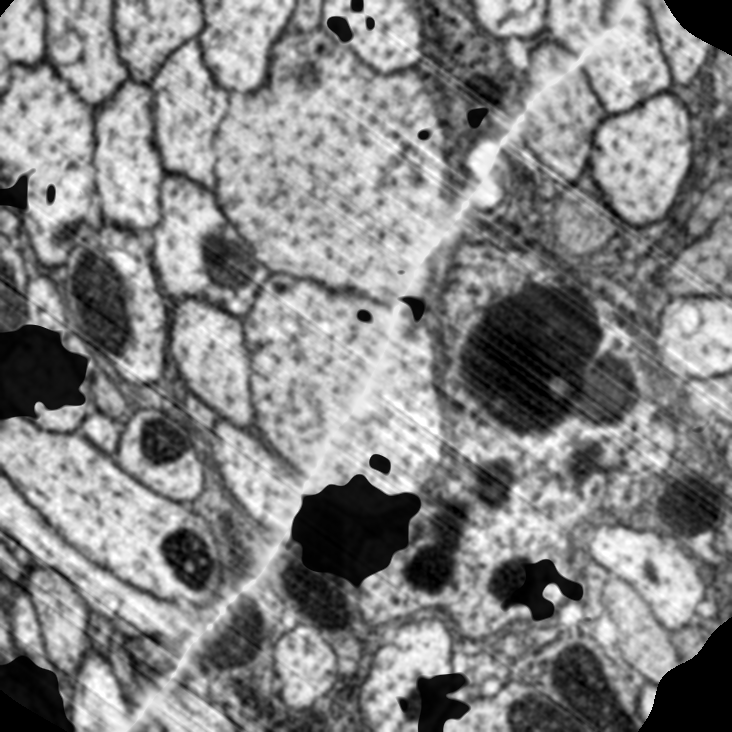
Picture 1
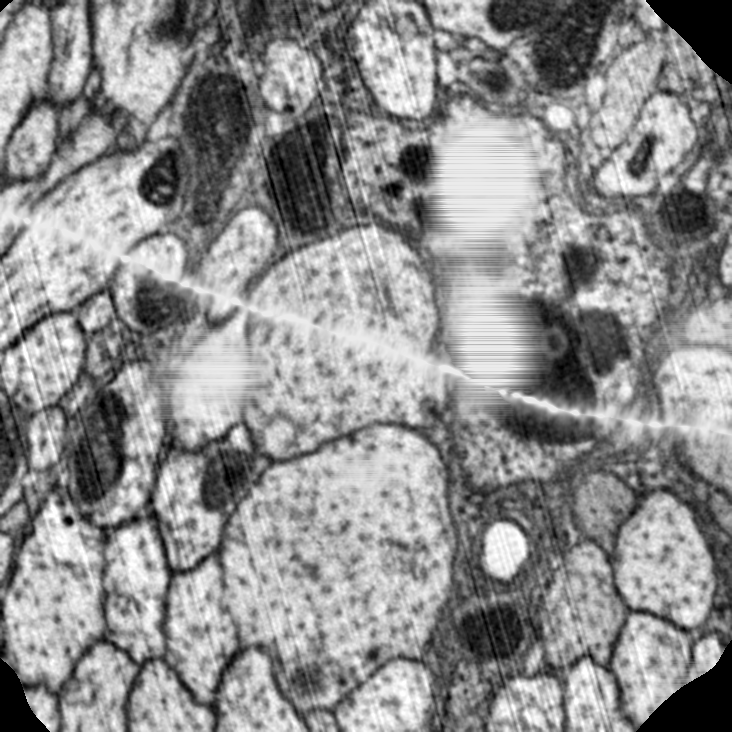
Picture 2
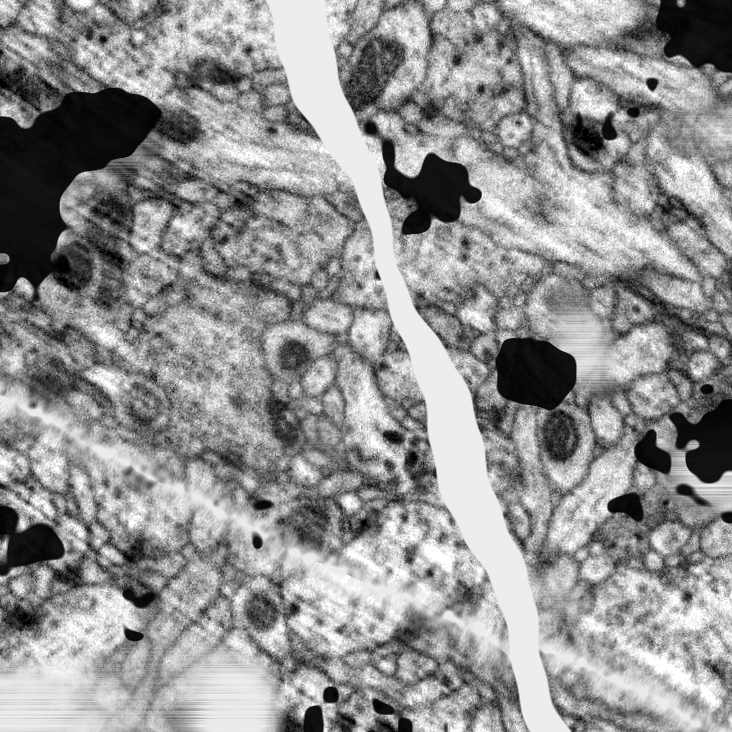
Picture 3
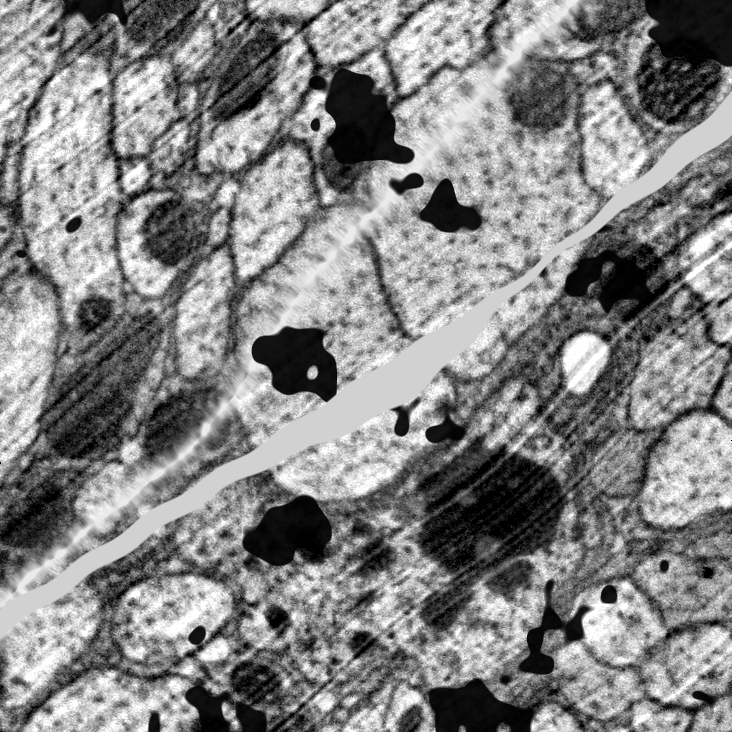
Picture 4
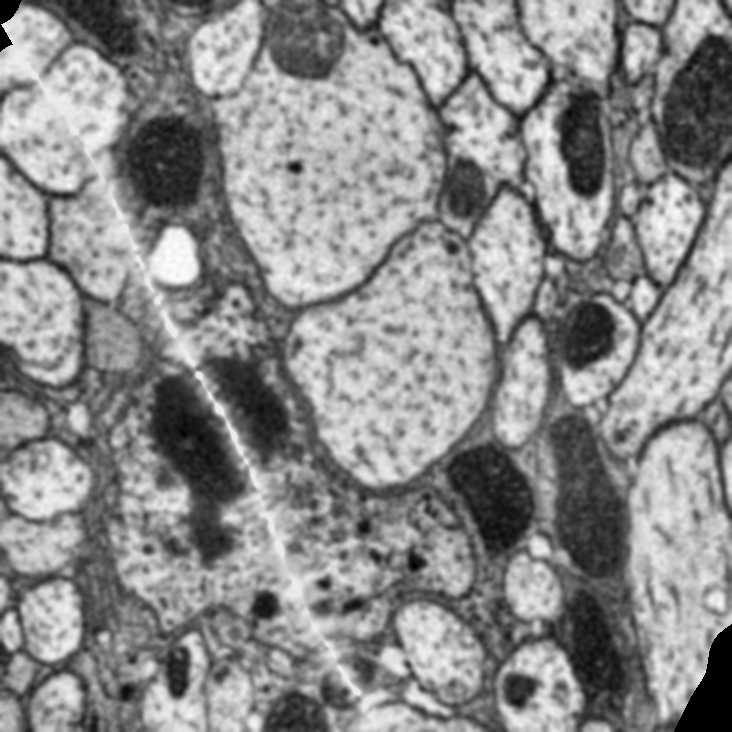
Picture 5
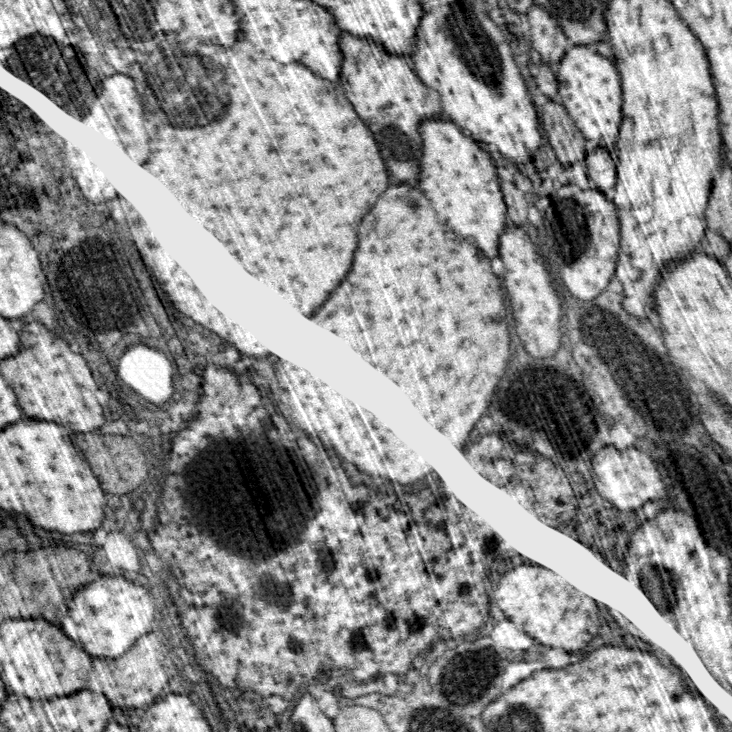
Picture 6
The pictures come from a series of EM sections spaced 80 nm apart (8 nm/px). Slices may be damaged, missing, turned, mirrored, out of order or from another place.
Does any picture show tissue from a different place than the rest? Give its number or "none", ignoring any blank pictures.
3

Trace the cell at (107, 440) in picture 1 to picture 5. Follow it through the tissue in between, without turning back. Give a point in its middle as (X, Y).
(646, 293)

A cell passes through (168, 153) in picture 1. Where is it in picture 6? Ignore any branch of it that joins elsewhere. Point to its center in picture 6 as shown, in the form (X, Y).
(278, 19)

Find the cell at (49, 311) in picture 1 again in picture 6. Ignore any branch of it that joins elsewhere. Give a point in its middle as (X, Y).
(546, 37)

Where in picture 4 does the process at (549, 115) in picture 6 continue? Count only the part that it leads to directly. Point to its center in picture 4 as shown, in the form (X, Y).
(166, 154)

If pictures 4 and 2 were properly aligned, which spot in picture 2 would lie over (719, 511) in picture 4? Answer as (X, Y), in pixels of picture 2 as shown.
(705, 540)

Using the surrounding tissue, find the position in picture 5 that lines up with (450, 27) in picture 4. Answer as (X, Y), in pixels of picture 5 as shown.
(421, 33)

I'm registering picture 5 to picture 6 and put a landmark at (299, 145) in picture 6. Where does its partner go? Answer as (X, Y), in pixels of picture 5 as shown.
(379, 140)

